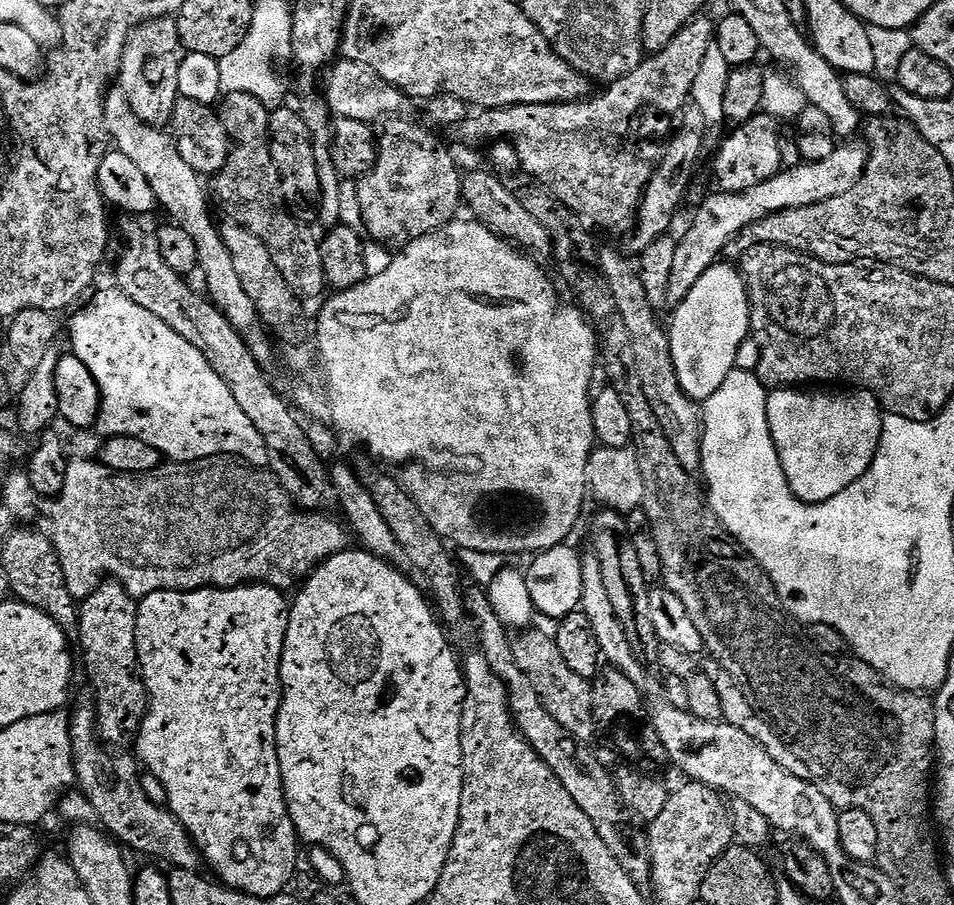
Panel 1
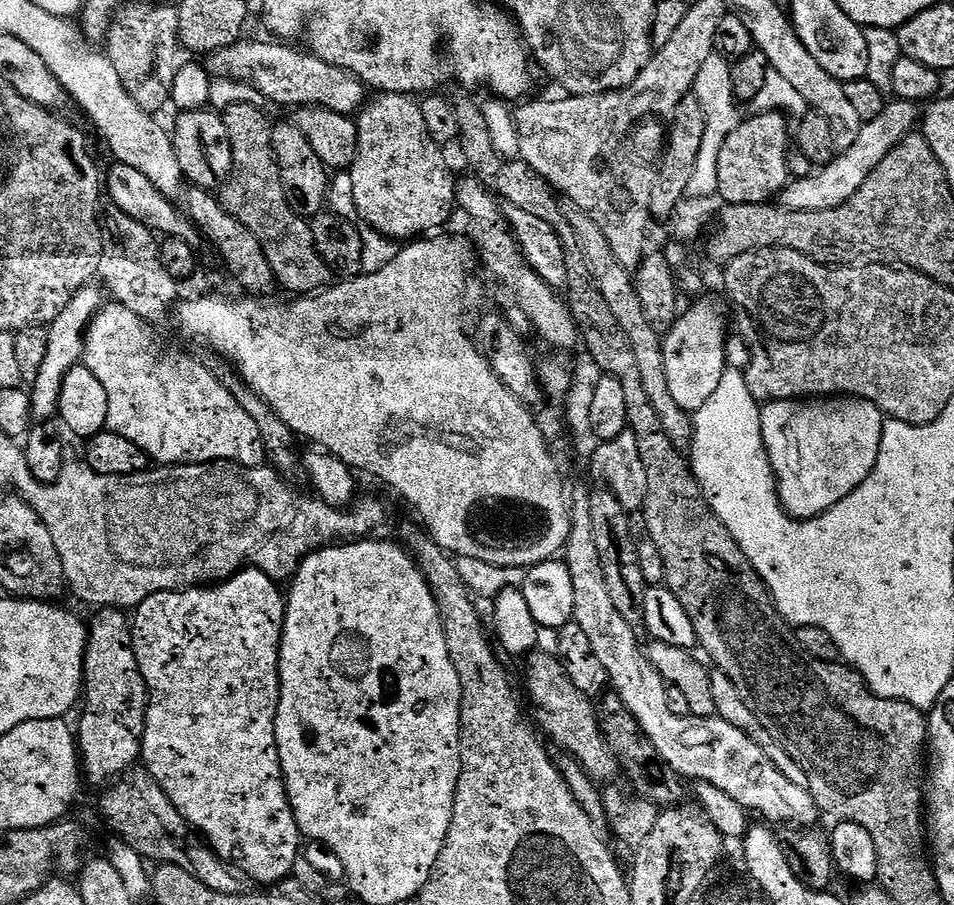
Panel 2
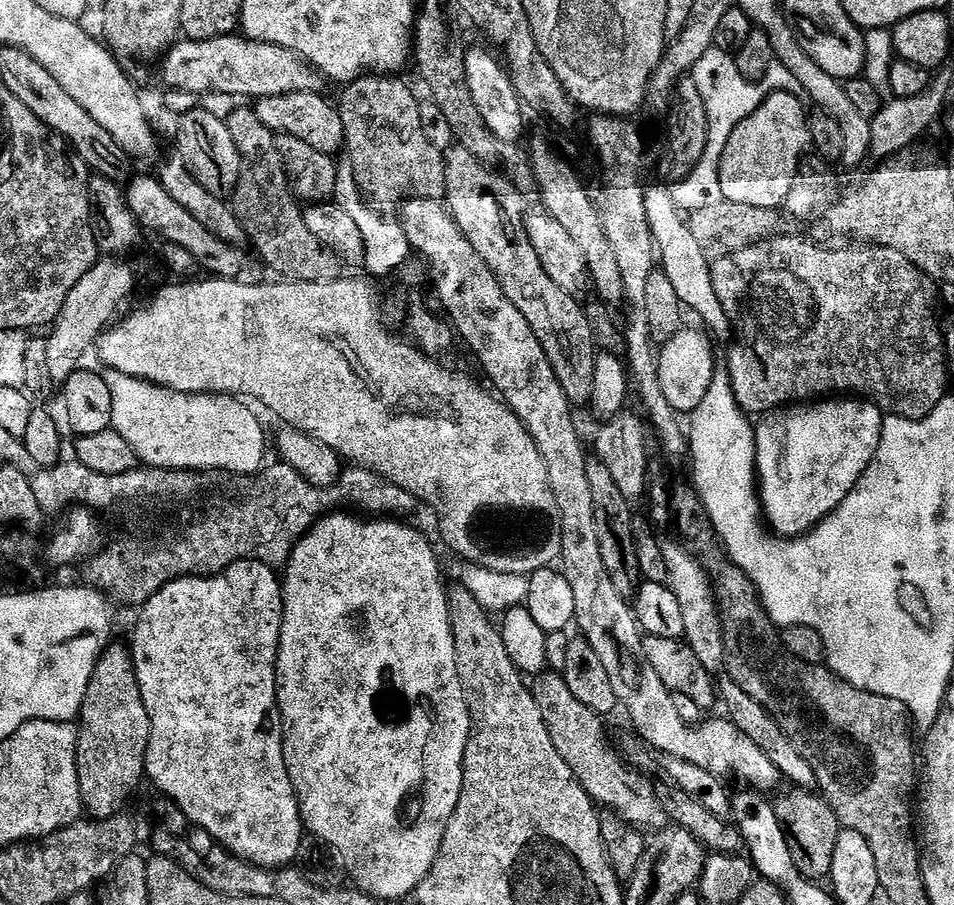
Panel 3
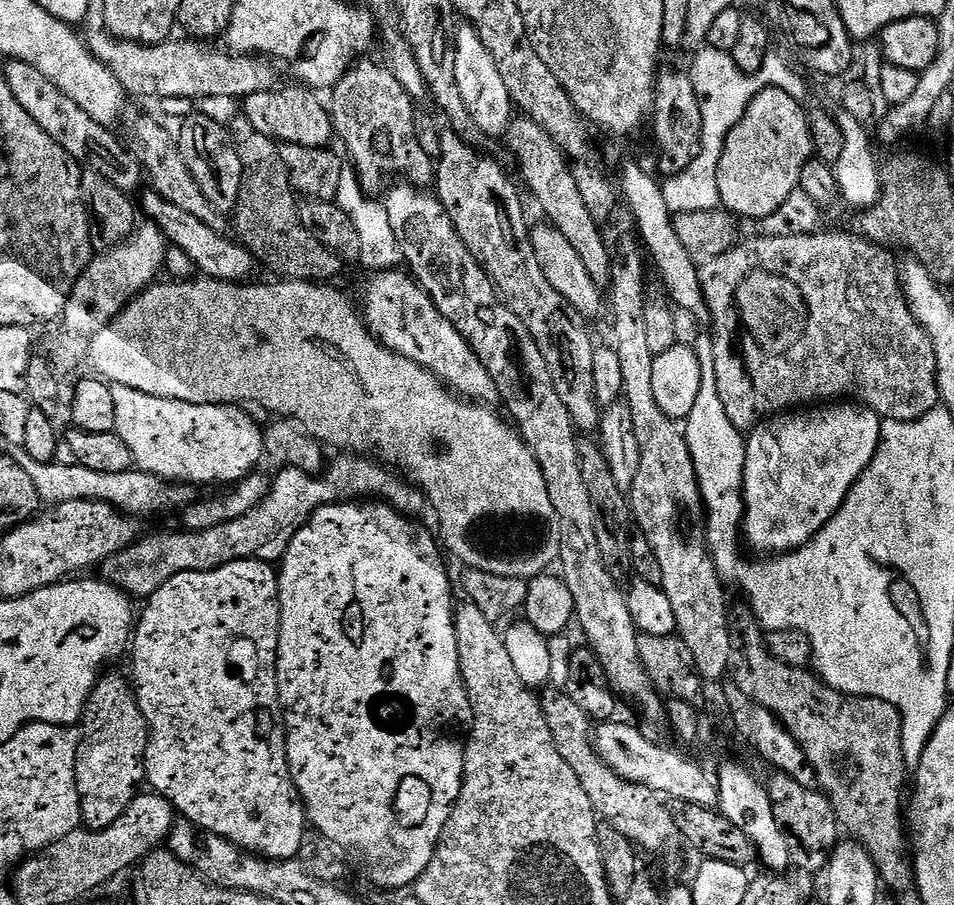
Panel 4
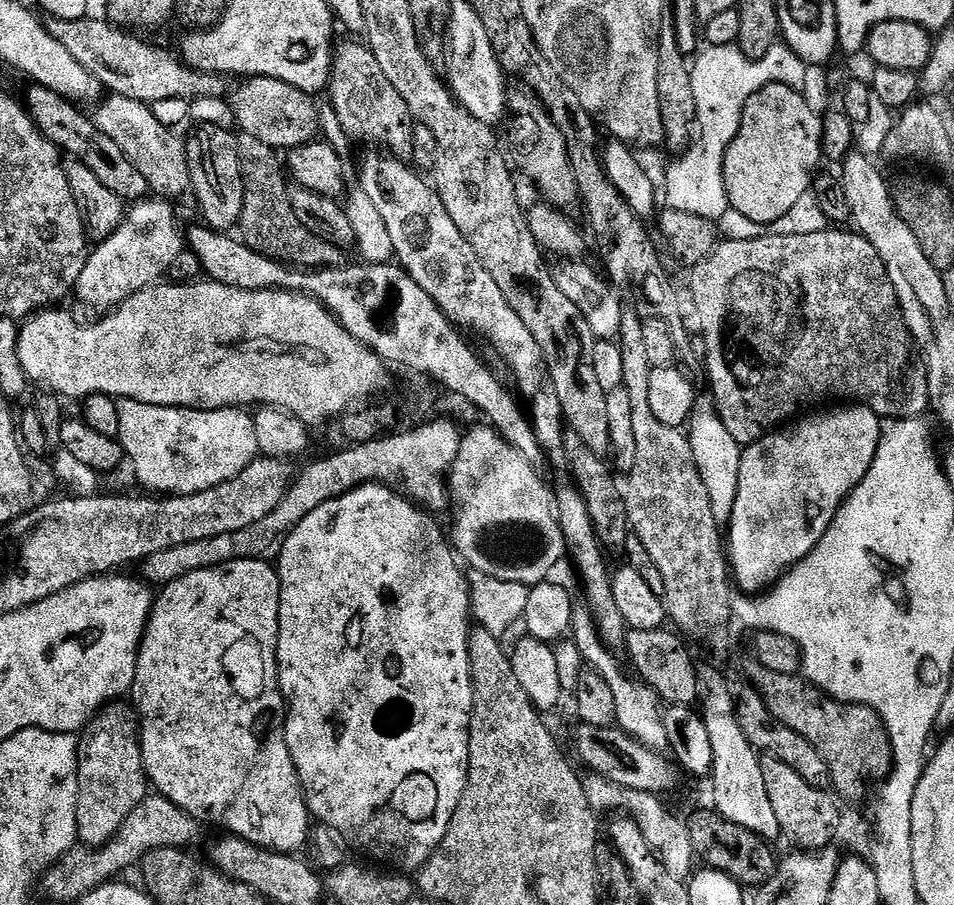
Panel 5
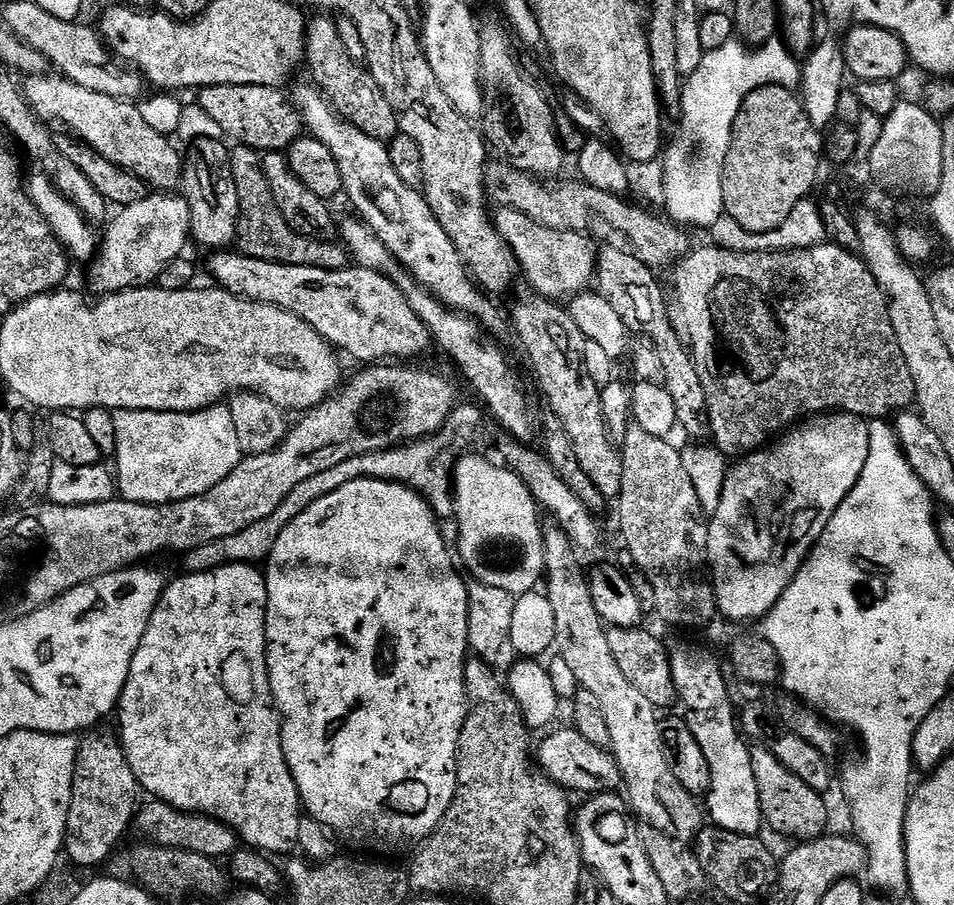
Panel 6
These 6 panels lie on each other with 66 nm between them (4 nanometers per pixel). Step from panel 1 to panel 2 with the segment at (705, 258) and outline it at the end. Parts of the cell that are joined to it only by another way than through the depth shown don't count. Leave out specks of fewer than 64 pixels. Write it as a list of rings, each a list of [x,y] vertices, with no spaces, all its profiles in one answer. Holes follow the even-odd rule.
[[[893,99],[885,103],[882,114],[878,118],[861,123],[858,142],[850,146],[850,150],[837,154],[830,163],[823,165],[819,170],[813,171],[811,176],[801,180],[792,180],[788,187],[780,193],[778,200],[785,208],[792,212],[817,212],[818,210],[834,210],[845,204],[870,178],[870,174],[908,136],[917,131],[922,120],[922,112],[911,100]]]

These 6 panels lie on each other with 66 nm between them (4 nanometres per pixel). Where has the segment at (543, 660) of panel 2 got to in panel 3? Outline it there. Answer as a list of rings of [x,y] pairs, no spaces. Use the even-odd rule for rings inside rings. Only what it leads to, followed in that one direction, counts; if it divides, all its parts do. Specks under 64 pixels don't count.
[[[545,670],[531,681],[530,687],[532,696],[538,702],[538,710],[542,710],[546,730],[550,730],[554,750],[562,754],[562,762],[570,766],[574,778],[584,787],[589,798],[597,805],[611,809],[625,825],[632,825],[639,830],[663,829],[669,819],[662,810],[662,802],[658,802],[656,797],[656,784],[643,772],[637,772],[629,766],[615,747],[608,748],[605,721],[597,712],[590,710],[590,706],[574,698],[563,675],[559,671]]]

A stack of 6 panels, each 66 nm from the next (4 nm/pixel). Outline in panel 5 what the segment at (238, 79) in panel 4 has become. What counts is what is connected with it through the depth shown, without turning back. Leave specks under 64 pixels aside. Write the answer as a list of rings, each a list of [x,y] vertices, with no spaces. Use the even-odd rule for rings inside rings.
[[[84,17],[76,20],[56,20],[52,24],[48,28],[52,37],[94,79],[99,80],[109,93],[134,98],[151,106],[164,99],[191,102],[211,96],[220,98],[229,91],[229,81],[223,75],[198,72],[188,67],[181,59],[172,58],[168,51],[140,42],[134,37],[137,35],[125,32],[109,21],[96,21]]]

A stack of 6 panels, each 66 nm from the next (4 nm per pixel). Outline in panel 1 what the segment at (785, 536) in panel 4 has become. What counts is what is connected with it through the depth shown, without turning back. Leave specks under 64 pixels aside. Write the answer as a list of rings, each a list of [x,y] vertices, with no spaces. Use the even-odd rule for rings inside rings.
[[[780,386],[775,390],[769,391],[768,393],[768,421],[770,422],[770,434],[774,438],[774,446],[778,450],[778,458],[782,462],[782,470],[786,474],[786,478],[790,482],[790,490],[803,502],[803,504],[821,504],[826,502],[830,498],[834,498],[834,494],[842,494],[842,490],[846,490],[846,486],[850,486],[854,482],[858,482],[858,478],[862,478],[862,474],[866,474],[866,470],[874,462],[874,454],[878,450],[878,442],[880,441],[880,435],[882,434],[882,426],[884,425],[884,416],[882,415],[882,409],[880,401],[877,400],[876,395],[872,392],[865,392],[863,390],[816,390],[820,392],[808,392],[812,390],[805,390],[800,386]]]

